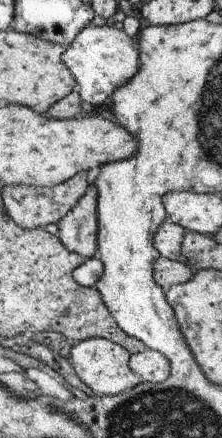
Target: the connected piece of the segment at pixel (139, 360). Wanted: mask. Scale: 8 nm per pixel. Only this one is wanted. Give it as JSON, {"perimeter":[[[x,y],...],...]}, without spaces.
{"perimeter":[[[147,348],[129,358],[129,367],[144,383],[161,383],[171,375],[171,363],[158,351]]]}

